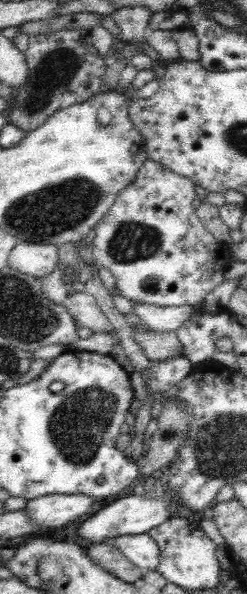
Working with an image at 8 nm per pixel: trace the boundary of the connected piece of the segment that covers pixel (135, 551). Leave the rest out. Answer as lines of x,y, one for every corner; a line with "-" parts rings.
148,533
115,537
110,541
129,562
146,572
155,569
158,565
158,546

